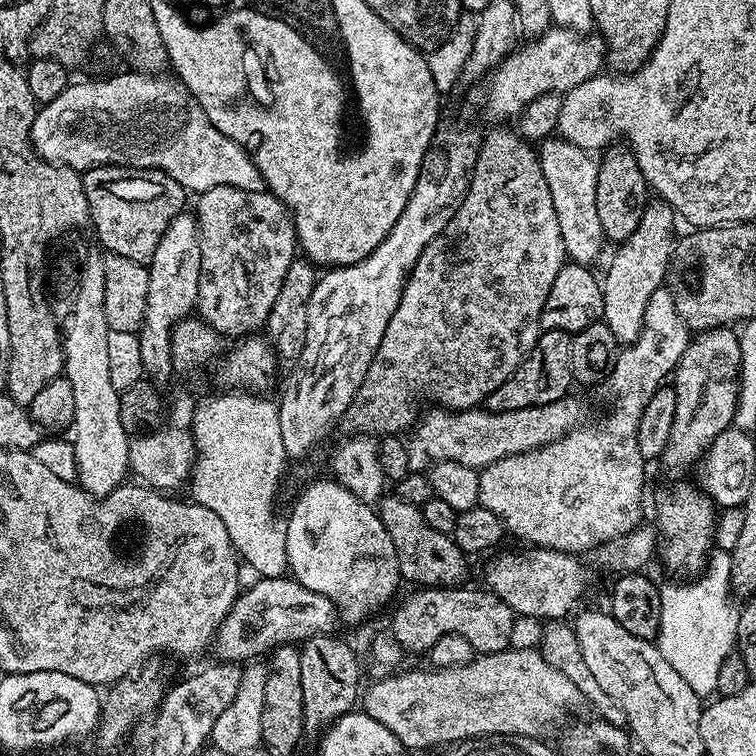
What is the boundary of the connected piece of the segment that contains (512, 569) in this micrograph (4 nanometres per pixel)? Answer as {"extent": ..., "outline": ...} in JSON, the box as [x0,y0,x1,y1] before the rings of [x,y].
{"extent":[487,547,588,622],"outline":[[[533,547],[529,556],[516,556],[513,560],[496,560],[488,568],[487,587],[517,617],[533,616],[539,622],[560,622],[580,600],[588,588],[588,568],[579,555],[555,552],[552,548]]]}

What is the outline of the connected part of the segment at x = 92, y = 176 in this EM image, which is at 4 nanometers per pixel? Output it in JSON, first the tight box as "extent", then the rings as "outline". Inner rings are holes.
{"extent":[83,164,186,266],"outline":[[[103,164],[83,173],[88,219],[96,227],[99,247],[108,254],[122,254],[130,262],[147,266],[162,242],[162,234],[179,212],[185,211],[186,190],[174,178],[154,168],[120,168]]]}

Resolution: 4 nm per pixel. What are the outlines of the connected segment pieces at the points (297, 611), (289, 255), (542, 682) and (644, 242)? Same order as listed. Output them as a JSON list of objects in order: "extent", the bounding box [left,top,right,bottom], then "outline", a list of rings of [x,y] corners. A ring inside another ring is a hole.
[{"extent":[214,575,338,664],"outline":[[[291,575],[265,576],[253,581],[236,597],[230,614],[226,614],[216,632],[214,652],[216,648],[217,661],[230,664],[252,662],[263,652],[264,655],[271,653],[281,644],[299,645],[312,636],[331,633],[335,629],[332,627],[338,624],[336,604],[322,594],[314,594],[314,590],[306,590],[306,586],[292,579]]]},{"extent":[194,186,298,338],"outline":[[[214,186],[210,190],[199,193],[200,200],[194,207],[196,225],[200,235],[200,253],[202,254],[202,270],[200,271],[200,281],[198,282],[198,298],[196,299],[195,311],[200,319],[206,321],[212,329],[222,338],[243,338],[259,333],[268,323],[268,315],[274,306],[274,298],[278,298],[278,290],[282,290],[282,282],[290,270],[293,260],[298,256],[298,245],[296,242],[296,227],[292,221],[292,213],[288,210],[288,205],[284,201],[265,190],[263,192],[251,192],[242,190],[234,186]]]},{"extent":[362,647,582,750],"outline":[[[516,647],[477,655],[475,660],[461,668],[408,672],[405,676],[388,676],[385,680],[376,680],[369,688],[367,685],[363,689],[362,711],[374,718],[374,722],[382,722],[382,726],[386,726],[386,730],[390,730],[390,734],[401,740],[408,750],[432,748],[435,744],[451,746],[457,742],[471,741],[473,738],[555,737],[558,729],[565,723],[563,720],[567,718],[568,712],[582,704],[578,686],[574,686],[574,682],[570,682],[566,674],[554,670],[554,666],[550,666],[550,662],[546,662],[544,655],[535,647]]]},{"extent":[602,202,678,346],"outline":[[[663,202],[649,203],[634,234],[630,234],[630,238],[626,238],[623,244],[615,249],[612,265],[605,270],[604,276],[602,272],[604,289],[602,323],[610,326],[610,334],[614,334],[617,345],[627,346],[635,342],[642,330],[646,302],[650,302],[650,294],[665,287],[668,263],[674,247],[672,231],[675,230],[676,224],[678,225],[678,220],[670,205]]]}]

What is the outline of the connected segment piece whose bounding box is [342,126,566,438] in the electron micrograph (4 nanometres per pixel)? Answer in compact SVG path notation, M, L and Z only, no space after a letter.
M496 126L489 136L483 137L480 145L480 157L472 171L472 178L468 182L468 193L462 202L460 209L446 222L442 234L435 236L422 250L422 254L416 259L415 266L408 273L408 281L404 284L404 293L398 302L398 310L394 310L394 318L386 326L386 334L382 334L382 342L370 362L370 370L366 370L366 378L362 386L356 391L356 397L352 399L352 405L344 413L343 423L352 427L356 434L375 434L377 437L395 436L404 434L417 423L421 415L420 400L429 400L429 405L439 406L449 410L467 410L483 405L484 399L502 382L506 382L518 370L518 366L526 359L529 350L536 345L540 337L540 315L542 306L546 306L546 294L550 294L550 286L554 286L554 278L558 278L558 270L566 263L566 253L562 242L562 230L558 227L558 214L554 210L554 198L550 198L550 186L546 186L546 178L542 174L542 166L537 153L530 149L529 141L520 133L508 126Z

